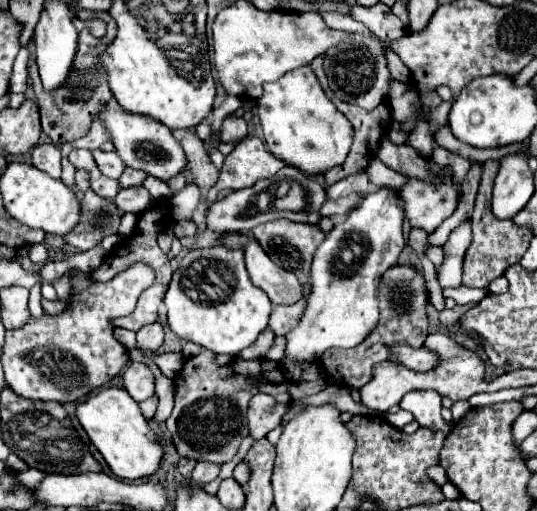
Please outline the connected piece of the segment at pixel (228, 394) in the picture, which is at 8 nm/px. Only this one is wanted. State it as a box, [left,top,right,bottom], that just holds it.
[166,350,292,464]

